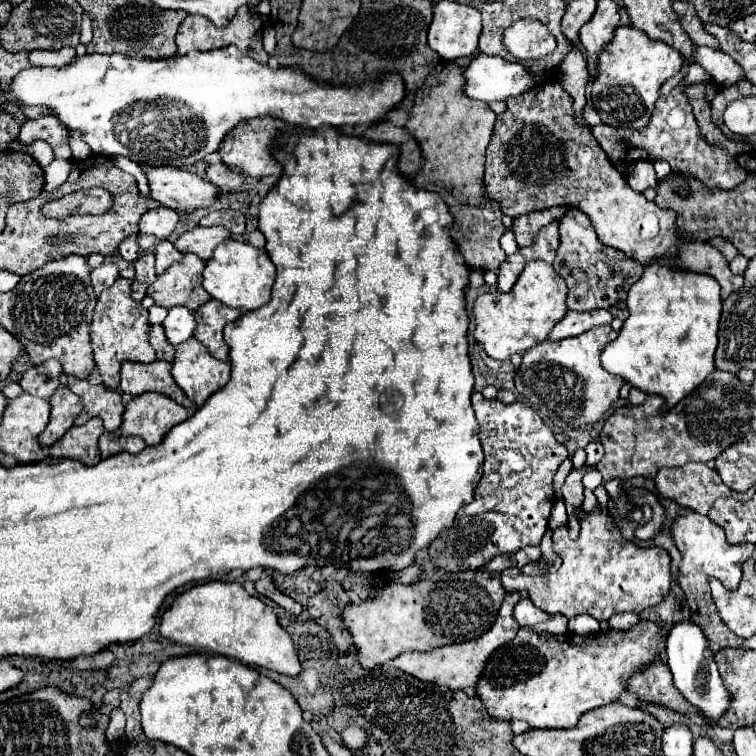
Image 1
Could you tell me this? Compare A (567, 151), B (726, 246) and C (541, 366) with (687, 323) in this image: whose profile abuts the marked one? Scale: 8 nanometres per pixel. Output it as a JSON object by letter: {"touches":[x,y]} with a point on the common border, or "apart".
{"A":{"touches":[690,271]},"B":"apart","C":{"touches":[603,366]}}

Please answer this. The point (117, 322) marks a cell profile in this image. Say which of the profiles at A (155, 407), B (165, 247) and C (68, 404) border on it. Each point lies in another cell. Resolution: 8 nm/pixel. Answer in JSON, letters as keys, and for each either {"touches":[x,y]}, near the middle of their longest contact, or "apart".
{"A":"apart","B":"apart","C":"apart"}

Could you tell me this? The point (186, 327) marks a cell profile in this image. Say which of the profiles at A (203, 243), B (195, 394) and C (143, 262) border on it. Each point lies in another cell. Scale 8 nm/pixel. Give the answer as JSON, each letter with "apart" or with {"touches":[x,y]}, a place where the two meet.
{"A":"apart","B":{"touches":[183,341]},"C":"apart"}

